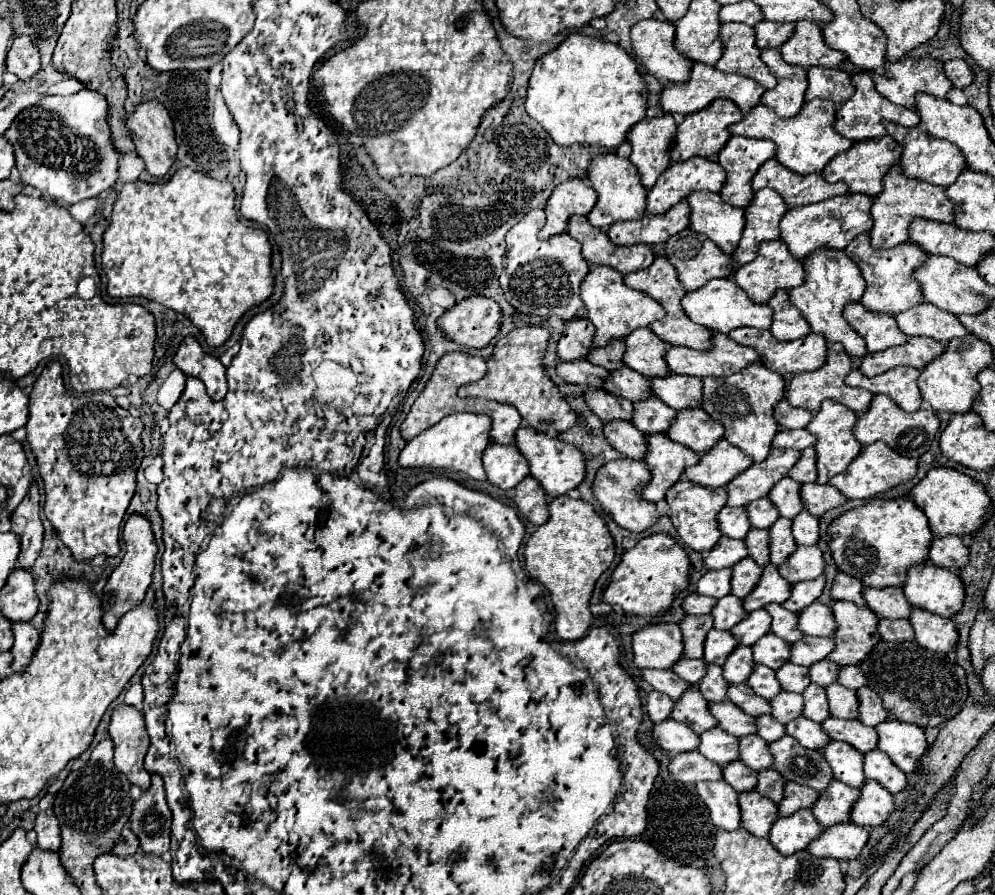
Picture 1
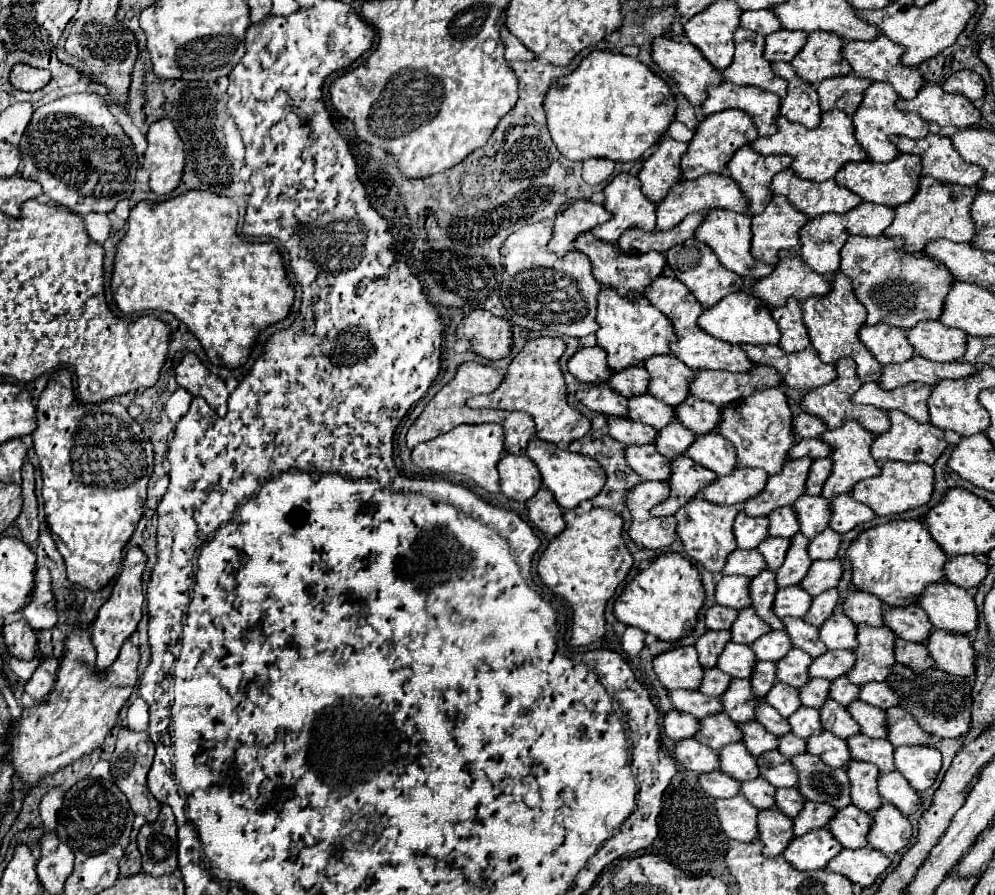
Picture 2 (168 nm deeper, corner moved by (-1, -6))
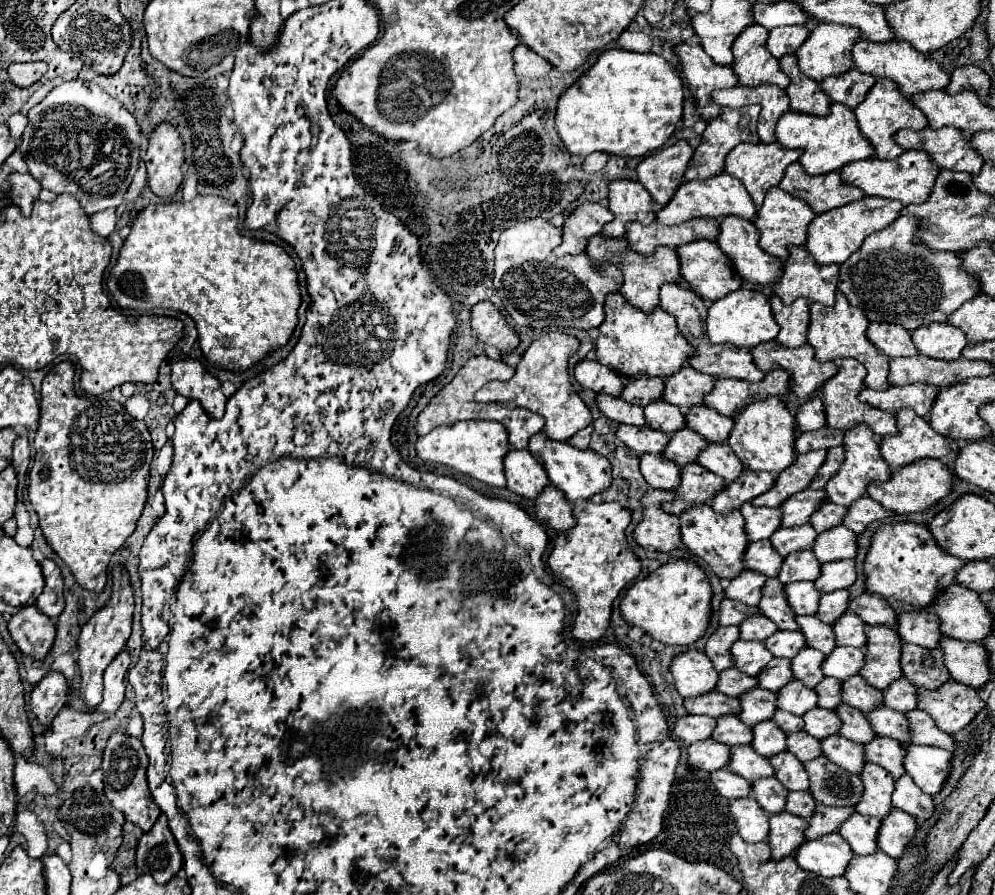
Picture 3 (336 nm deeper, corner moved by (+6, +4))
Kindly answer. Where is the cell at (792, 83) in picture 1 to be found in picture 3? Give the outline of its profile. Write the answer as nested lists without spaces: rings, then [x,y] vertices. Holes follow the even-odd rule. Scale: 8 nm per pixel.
[[[786,54],[780,58],[782,72],[792,80],[786,88],[790,96],[792,110],[814,114],[814,116],[826,116],[830,112],[830,96],[822,90],[822,86],[816,80],[810,80],[798,70],[798,60],[794,54]]]

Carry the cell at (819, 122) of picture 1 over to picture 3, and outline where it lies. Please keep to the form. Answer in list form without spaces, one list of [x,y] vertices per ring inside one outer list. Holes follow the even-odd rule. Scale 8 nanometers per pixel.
[[[832,104],[828,116],[812,116],[802,112],[786,112],[778,124],[776,124],[776,140],[784,148],[802,148],[802,160],[800,164],[806,168],[810,176],[828,174],[834,170],[844,168],[850,162],[866,160],[874,156],[874,146],[868,138],[862,136],[854,110],[846,108],[844,104]]]

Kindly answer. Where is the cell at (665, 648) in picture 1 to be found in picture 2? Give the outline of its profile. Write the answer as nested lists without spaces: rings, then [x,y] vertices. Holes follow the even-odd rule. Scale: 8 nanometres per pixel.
[[[679,646],[655,656],[653,672],[657,674],[659,682],[669,690],[697,690],[703,668],[697,662],[697,652],[693,646]]]

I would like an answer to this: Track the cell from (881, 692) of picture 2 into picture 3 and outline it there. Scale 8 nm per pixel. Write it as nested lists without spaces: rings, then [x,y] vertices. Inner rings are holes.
[[[906,678],[896,680],[890,684],[886,690],[886,706],[898,712],[910,712],[918,710],[918,696],[916,696],[916,686],[910,684]]]

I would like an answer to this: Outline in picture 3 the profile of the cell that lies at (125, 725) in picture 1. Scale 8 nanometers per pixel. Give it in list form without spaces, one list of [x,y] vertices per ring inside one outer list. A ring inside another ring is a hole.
[[[114,732],[108,740],[108,746],[104,750],[102,758],[102,772],[104,772],[104,794],[110,800],[110,804],[126,816],[128,822],[138,826],[142,832],[148,832],[154,822],[160,816],[160,808],[154,804],[148,782],[146,782],[146,768],[148,768],[148,756],[142,748],[142,742],[138,738],[124,736],[122,732]]]

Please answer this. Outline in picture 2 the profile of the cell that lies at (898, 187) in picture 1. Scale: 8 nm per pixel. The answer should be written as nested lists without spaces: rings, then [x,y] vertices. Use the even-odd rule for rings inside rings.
[[[921,176],[919,186],[915,196],[905,202],[899,204],[895,208],[895,220],[891,222],[891,226],[883,232],[887,238],[903,238],[905,242],[905,252],[921,252],[925,248],[925,244],[933,238],[947,238],[953,242],[971,242],[973,234],[975,234],[975,226],[969,214],[969,206],[971,200],[975,196],[977,186],[945,186],[943,182],[937,182],[935,178],[929,176]]]

